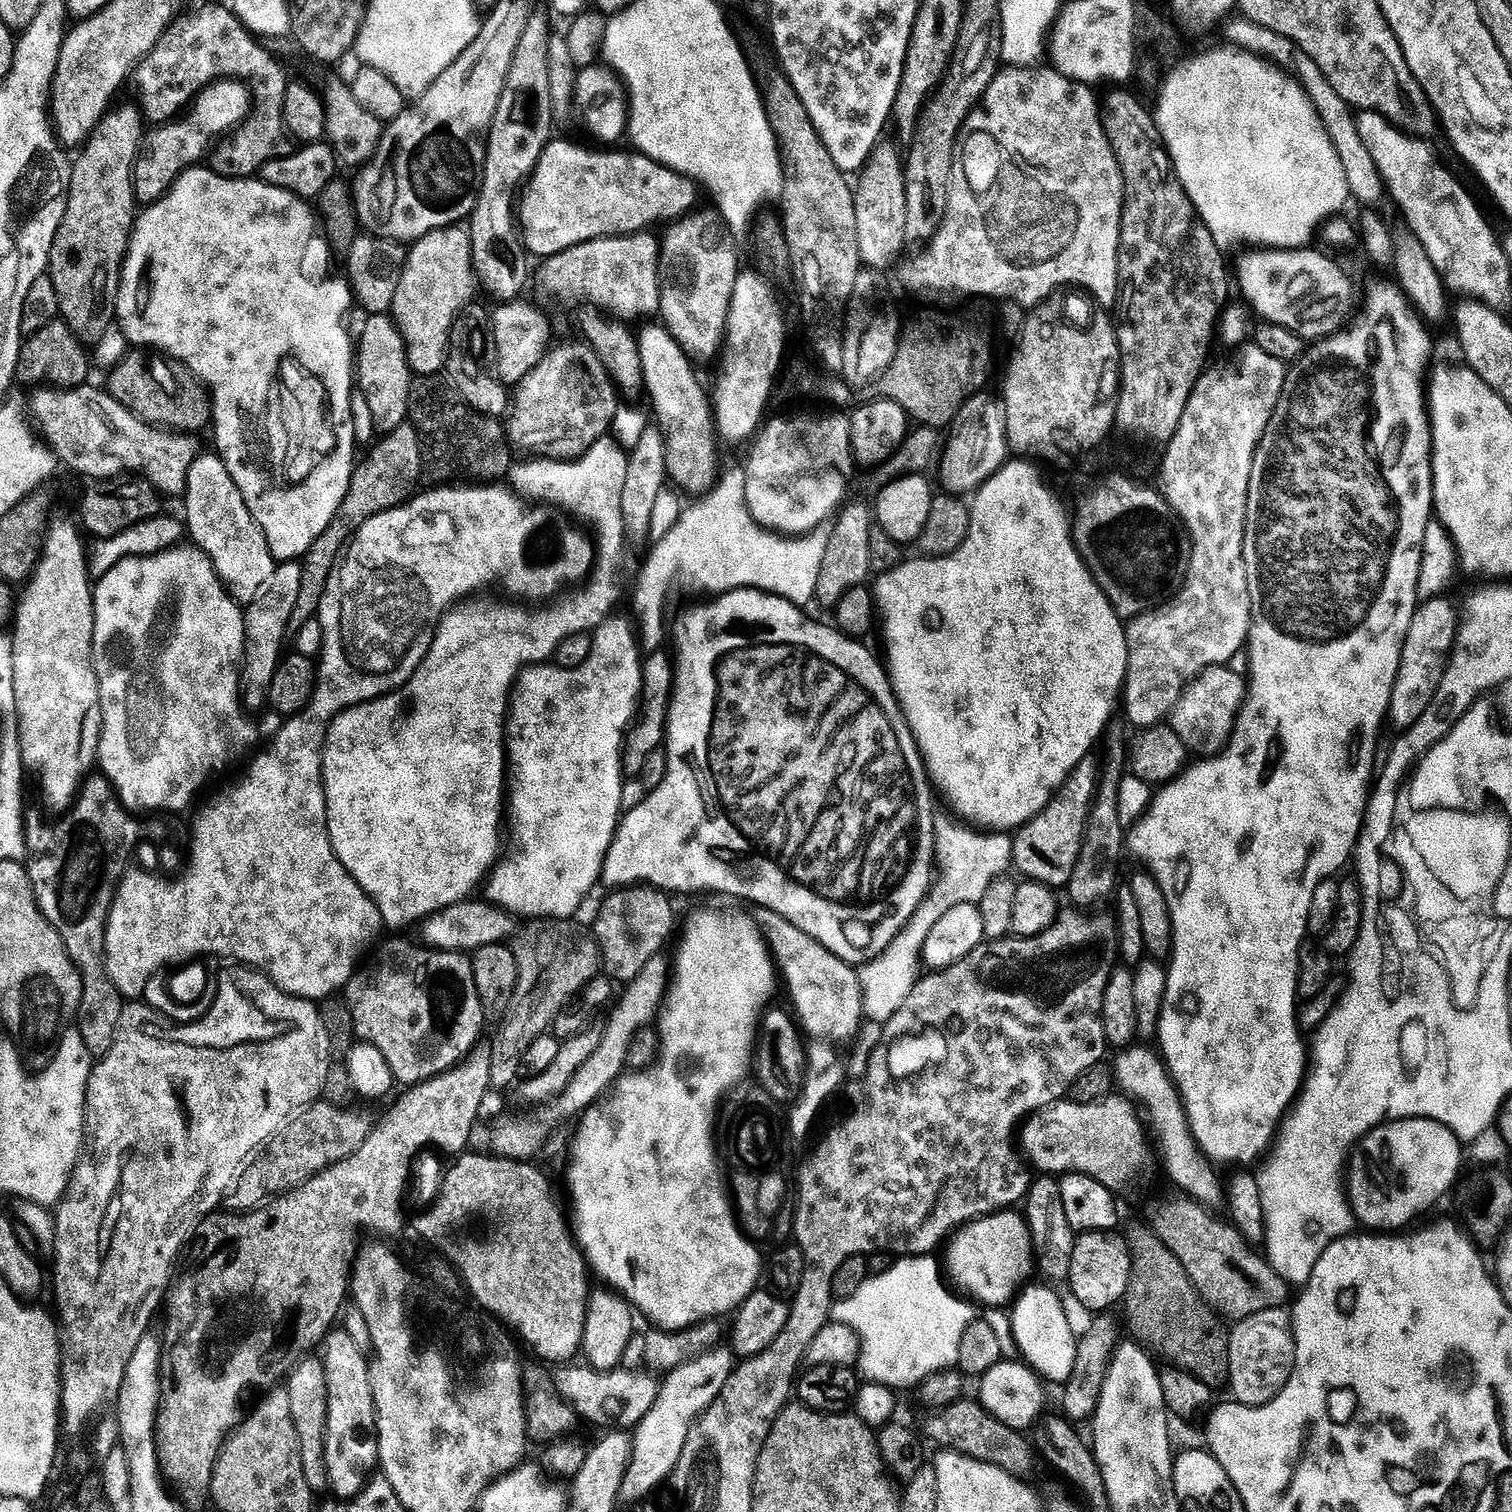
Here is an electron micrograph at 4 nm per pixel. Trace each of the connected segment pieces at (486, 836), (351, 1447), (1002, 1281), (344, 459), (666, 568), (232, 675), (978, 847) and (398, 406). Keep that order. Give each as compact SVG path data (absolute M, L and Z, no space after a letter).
M607 436L600 439L598 442L594 444L587 451L584 456L581 456L577 460L566 461L566 460L550 460L544 457L533 457L525 459L526 462L517 461L513 463L512 468L509 470L508 475L506 477L507 483L518 493L526 498L538 498L540 500L544 499L545 496L552 500L554 503L564 506L568 511L572 512L574 515L590 522L593 524L596 530L596 557L595 557L595 568L589 577L589 580L580 588L577 589L574 594L564 594L559 597L551 606L545 607L548 608L545 612L523 612L521 605L516 602L508 602L512 604L472 604L476 602L464 602L459 606L453 607L451 610L443 613L439 617L438 623L434 628L434 638L433 645L430 646L429 653L426 654L426 658L423 658L418 662L418 666L414 668L414 672L412 672L410 677L410 682L407 684L408 689L412 692L412 726L472 726L472 728L480 728L480 732L408 732L408 728L372 728L372 700L366 701L364 704L354 705L352 708L348 708L344 710L342 713L338 713L338 715L332 720L331 724L328 725L328 734L327 740L324 743L324 752L323 752L323 787L324 787L324 798L326 802L326 810L328 811L328 833L330 834L330 842L334 846L334 854L338 857L339 861L345 866L348 874L352 876L352 878L356 879L357 884L361 886L362 889L365 890L366 895L371 898L371 900L378 906L378 910L381 913L383 923L390 929L392 928L404 928L412 923L418 924L421 923L426 917L432 916L440 909L449 908L451 905L461 904L465 900L469 899L475 892L473 892L478 884L479 886L485 881L485 878L489 875L489 872L494 868L497 860L499 859L501 850L502 850L502 840L500 844L500 832L502 830L502 816L506 814L506 808L504 812L504 792L506 790L506 782L508 783L508 763L507 763L507 734L508 734L508 709L510 707L510 697L518 686L518 678L520 677L520 673L524 671L525 668L538 664L541 662L548 662L553 659L552 656L556 651L560 648L560 643L563 640L566 640L576 634L580 634L582 632L594 632L598 628L601 627L605 623L605 621L609 618L609 616L613 615L613 612L617 609L615 608L619 598L620 592L622 590L622 576L624 574L624 568L626 566L626 542L628 543L628 535L627 530L625 528L625 518L622 515L622 493L623 487L626 484L626 474L629 473L629 453L613 439L612 436Z
M338 1329L331 1331L325 1337L322 1361L327 1378L328 1401L327 1422L325 1424L325 1464L329 1487L338 1494L339 1499L352 1499L358 1496L372 1470L379 1465L380 1454L376 1434L376 1409L371 1401L372 1392L369 1383L369 1361L365 1359L351 1336Z
M997 1211L965 1224L949 1239L948 1254L946 1258L944 1257L947 1277L953 1287L975 1303L1007 1307L1016 1298L1019 1290L1031 1281L1032 1272L1035 1273L1036 1259L1028 1221L1019 1211L1018 1213L1008 1211Z
M327 447L323 453L323 465L328 468L328 480L321 482L317 488L309 492L298 490L294 494L294 510L274 510L271 514L259 517L261 528L264 529L272 556L278 562L284 560L296 560L307 556L310 546L324 533L324 528L336 515L342 506L342 502L348 493L348 487L352 485L352 473L358 467L358 456L352 448Z
M742 466L732 468L728 472L723 471L715 486L697 499L700 501L690 505L651 550L638 576L632 596L639 642L645 653L654 652L663 644L666 638L666 610L672 596L678 590L688 594L717 596L733 592L735 589L756 588L784 597L792 604L803 608L815 601L818 579L826 551L829 549L833 527L827 524L800 537L786 537L761 527L749 512L746 500L747 472Z
M175 546L167 551L154 553L152 556L132 556L118 562L113 569L94 584L94 644L92 664L98 678L98 694L100 695L98 743L94 756L100 759L103 779L112 785L115 795L125 808L132 812L166 812L184 814L188 810L188 800L192 800L207 784L224 776L239 760L247 761L253 755L252 747L256 744L256 724L242 703L240 690L240 674L244 667L244 629L245 609L236 603L236 599L228 593L227 587L214 570L210 558L203 550L195 546Z
M948 810L941 811L937 819L936 851L940 880L937 889L929 892L927 900L928 912L936 908L936 912L940 912L940 918L954 906L979 905L993 882L1005 877L1013 867L1014 842L1007 833L972 830L958 819L957 815Z
M391 315L372 316L365 322L364 333L358 336L356 374L359 395L360 392L364 395L364 404L372 415L372 424L380 434L392 432L406 423L410 416L410 401L413 399L414 373L408 365L408 343Z

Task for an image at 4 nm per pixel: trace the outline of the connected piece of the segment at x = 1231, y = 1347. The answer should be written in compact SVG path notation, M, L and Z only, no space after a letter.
M1284 1308L1270 1309L1253 1314L1250 1318L1231 1325L1232 1333L1226 1336L1228 1341L1228 1371L1227 1387L1232 1388L1231 1399L1238 1404L1257 1408L1269 1403L1286 1386L1287 1379L1295 1366L1295 1332L1292 1329L1291 1315Z

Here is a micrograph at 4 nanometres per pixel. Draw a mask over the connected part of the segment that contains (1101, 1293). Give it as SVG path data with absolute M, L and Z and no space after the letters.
M1111 1231L1085 1232L1077 1235L1074 1246L1073 1261L1066 1281L1072 1287L1072 1296L1092 1314L1104 1314L1121 1303L1126 1294L1126 1286L1130 1282L1130 1262L1128 1241L1123 1235L1112 1236Z

